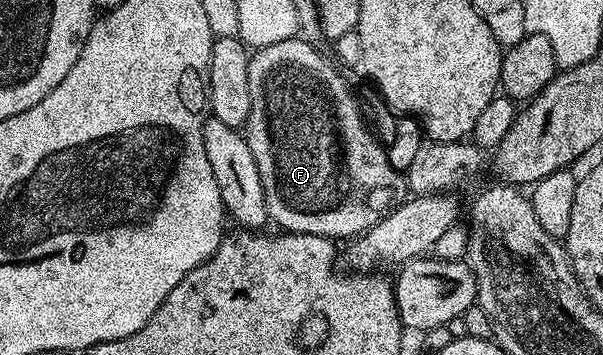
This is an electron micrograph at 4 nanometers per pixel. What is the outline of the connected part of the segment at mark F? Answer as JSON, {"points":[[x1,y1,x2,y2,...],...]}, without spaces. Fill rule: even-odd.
{"points":[[299,36,290,40,282,40,282,44,270,44,266,48,255,51,249,57,250,64,250,116,244,121,242,133,246,144,250,144,250,152,254,155,254,164,258,164,258,176,262,180,262,192,264,193,264,207,268,209,269,219,273,223,280,225,279,229,293,234,313,234,323,238,333,240,351,240,364,231,384,219,385,214,389,213,401,201,400,182,402,186,402,174,392,167,392,162,388,159,389,152,382,145,375,133,370,129,369,123,364,123,364,118,360,115,360,106,356,103,356,98,352,95,350,87,344,83,344,78,339,74,331,61,327,62,318,52,315,45,304,42]]}

